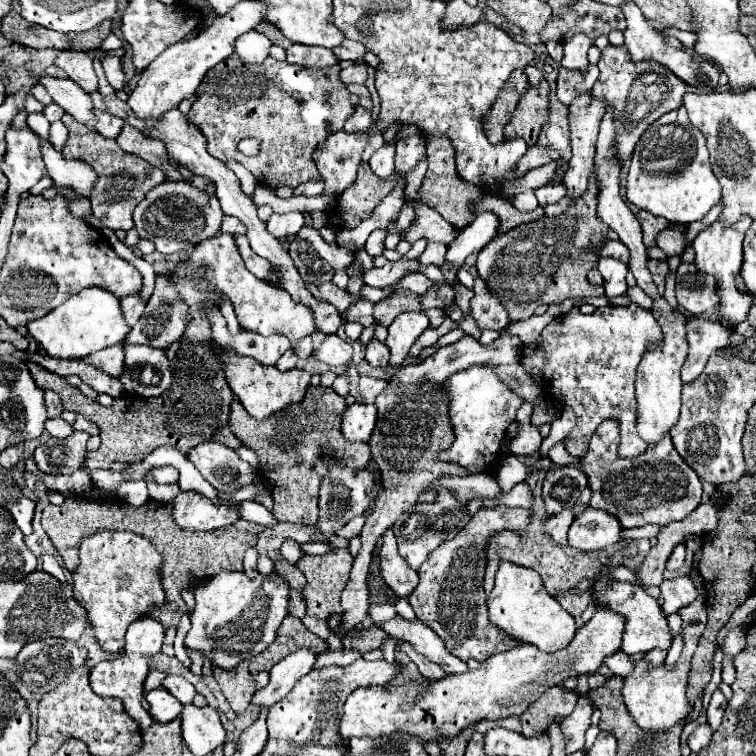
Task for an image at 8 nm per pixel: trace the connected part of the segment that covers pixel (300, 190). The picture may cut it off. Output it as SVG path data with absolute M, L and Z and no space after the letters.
M322 179L308 181L294 189L294 195L305 195L308 197L317 196L324 192L324 182Z

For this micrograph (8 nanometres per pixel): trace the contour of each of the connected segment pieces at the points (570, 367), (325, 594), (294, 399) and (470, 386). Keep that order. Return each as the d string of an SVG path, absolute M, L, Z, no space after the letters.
M628 305L628 307L602 307L596 309L592 315L580 313L578 307L568 311L566 315L556 317L552 323L548 323L538 339L530 345L524 347L522 353L522 367L532 373L538 371L544 381L544 391L546 395L558 395L560 403L570 407L576 415L576 425L564 439L566 451L574 457L584 457L588 453L588 443L598 429L608 419L614 419L620 429L620 447L618 455L620 457L638 457L640 453L646 451L646 441L640 441L636 437L636 397L634 397L634 381L636 381L636 367L640 359L644 357L644 351L648 351L650 345L658 345L662 341L662 329L658 321L652 317L650 311L644 311L638 305Z
M334 549L322 557L316 555L304 555L296 567L306 575L305 595L308 594L307 613L310 617L318 617L318 619L328 619L334 613L342 613L342 605L340 605L340 595L348 583L350 577L350 569L352 569L352 557L348 549Z
M224 349L222 361L226 363L226 377L228 377L228 383L232 385L232 391L236 393L236 397L240 399L244 409L258 421L268 419L270 415L286 409L288 405L300 403L304 399L306 387L310 383L310 373L306 373L302 369L290 369L290 371L282 373L272 365L262 365L250 357L234 355L234 351L230 351L230 349Z
M472 365L460 373L454 373L446 379L444 387L448 393L448 409L450 409L450 421L454 429L454 443L450 449L442 451L438 455L438 461L454 463L464 467L468 473L484 473L496 469L500 457L496 457L502 451L502 441L506 439L508 425L516 419L516 411L524 403L512 389L508 389L502 381L496 379L492 373L492 365Z

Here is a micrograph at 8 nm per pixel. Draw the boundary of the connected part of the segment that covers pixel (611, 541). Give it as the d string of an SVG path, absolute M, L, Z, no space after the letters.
M586 507L572 523L568 531L568 543L582 551L598 551L620 543L622 539L620 521L604 509Z

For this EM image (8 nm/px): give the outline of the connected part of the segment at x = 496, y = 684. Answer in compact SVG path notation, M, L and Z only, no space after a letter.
M596 607L594 617L576 631L574 639L570 641L568 647L554 651L554 653L544 653L538 651L534 645L520 643L504 653L496 653L488 657L480 669L476 671L466 671L460 675L448 675L438 681L430 681L428 685L422 685L418 681L410 681L398 687L382 687L382 685L372 685L372 687L358 687L354 693L348 695L344 703L344 715L340 721L340 733L342 737L380 737L382 733L394 733L394 731L404 731L416 737L422 737L422 741L436 739L436 737L454 737L458 735L464 727L482 721L482 719L500 719L508 715L520 715L526 711L528 705L532 705L548 687L552 685L562 685L564 677L578 677L578 675L588 675L596 673L604 659L616 651L620 651L622 645L622 633L624 633L626 617L620 613L614 613L608 607Z

